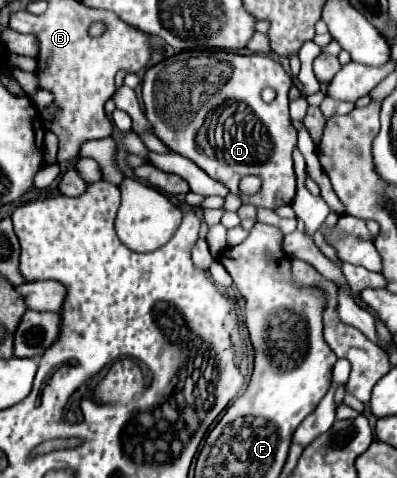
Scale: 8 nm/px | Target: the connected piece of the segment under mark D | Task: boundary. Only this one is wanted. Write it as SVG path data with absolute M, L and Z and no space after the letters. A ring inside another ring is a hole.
M182 51L156 63L154 67L148 67L142 85L144 101L152 93L152 101L148 101L152 131L170 151L194 161L200 169L222 181L230 193L236 195L240 195L238 183L244 175L258 175L262 179L262 189L256 195L244 195L244 203L262 205L268 209L292 203L296 195L296 175L292 165L296 129L290 125L288 115L288 89L292 87L292 79L278 61L258 53L236 55L228 51ZM264 87L272 87L276 91L276 99L272 103L262 101L260 93Z

